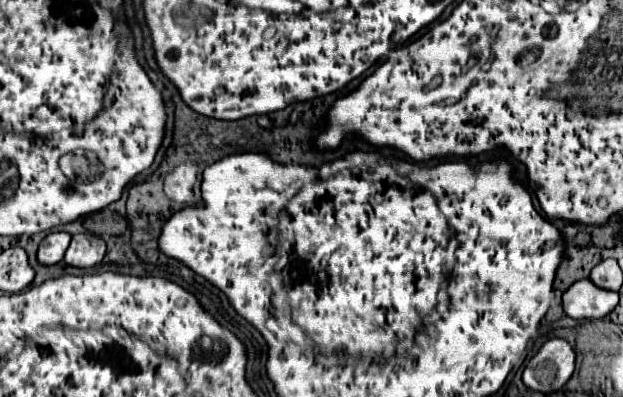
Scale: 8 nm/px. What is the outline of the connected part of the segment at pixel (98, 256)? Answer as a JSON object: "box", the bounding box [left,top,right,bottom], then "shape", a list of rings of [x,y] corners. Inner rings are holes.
{"box":[63,234,105,268],"shape":[[[75,234],[63,262],[75,268],[93,268],[105,256],[105,242],[95,234]]]}

